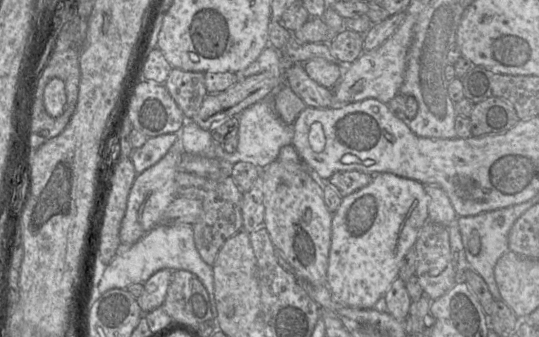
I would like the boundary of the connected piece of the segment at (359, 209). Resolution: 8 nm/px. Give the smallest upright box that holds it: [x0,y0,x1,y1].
[326,173,429,309]

